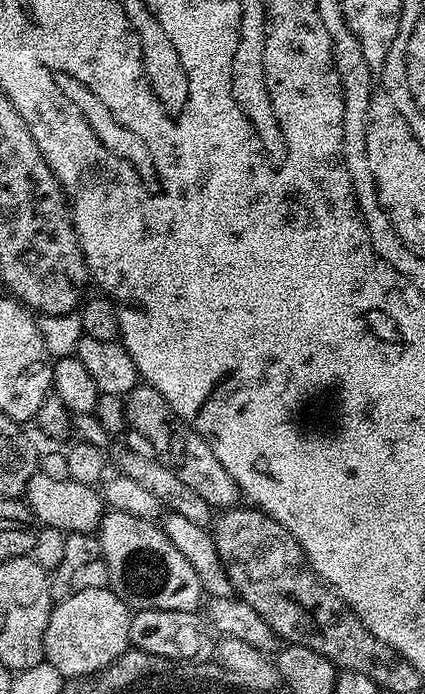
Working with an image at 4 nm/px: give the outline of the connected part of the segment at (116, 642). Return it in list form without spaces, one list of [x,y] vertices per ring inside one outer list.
[[[99,588],[98,590],[82,590],[73,596],[67,596],[53,607],[50,614],[50,622],[46,626],[44,635],[44,659],[58,674],[66,678],[79,678],[92,676],[102,671],[110,662],[114,662],[124,652],[129,651],[128,635],[130,634],[130,622],[132,621],[130,609],[127,604],[114,595],[111,588]]]

